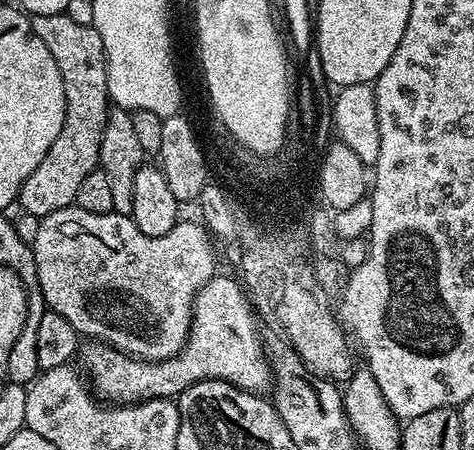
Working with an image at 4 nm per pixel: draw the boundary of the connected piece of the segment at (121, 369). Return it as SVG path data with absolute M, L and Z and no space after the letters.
M216 275L209 283L205 283L205 287L201 287L201 291L195 296L195 305L191 309L191 330L187 341L183 344L183 350L167 361L140 361L138 357L122 353L120 349L114 349L104 341L88 340L78 350L77 361L81 369L81 364L83 364L83 369L87 372L85 381L92 394L100 402L118 407L134 405L136 401L152 401L155 397L175 399L193 383L216 379L228 381L230 385L235 385L250 393L266 394L272 388L273 374L264 342L261 340L261 325L257 320L256 312L252 309L244 286L238 280L236 281L231 277Z

